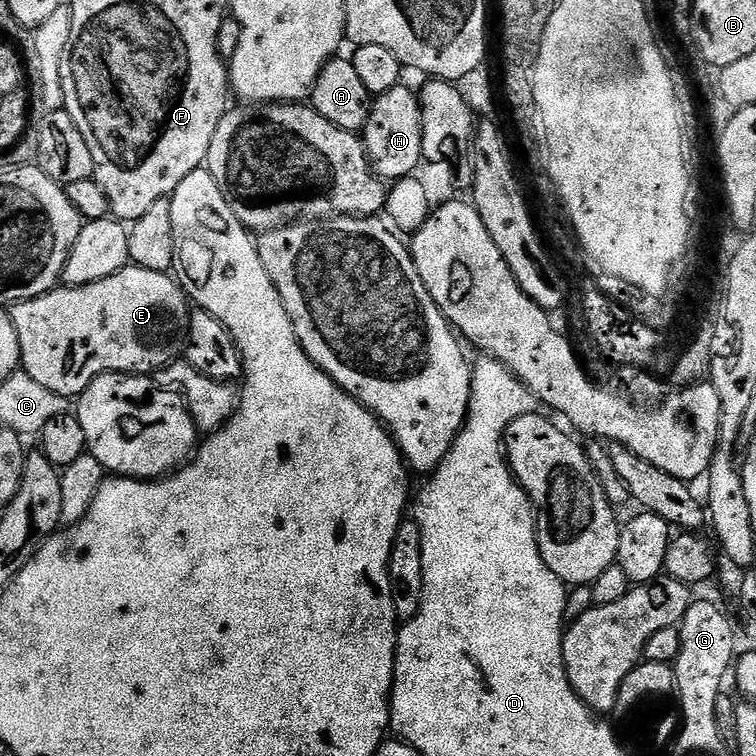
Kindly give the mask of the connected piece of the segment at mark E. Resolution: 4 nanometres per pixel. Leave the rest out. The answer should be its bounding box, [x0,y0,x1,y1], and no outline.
[10,266,190,398]

